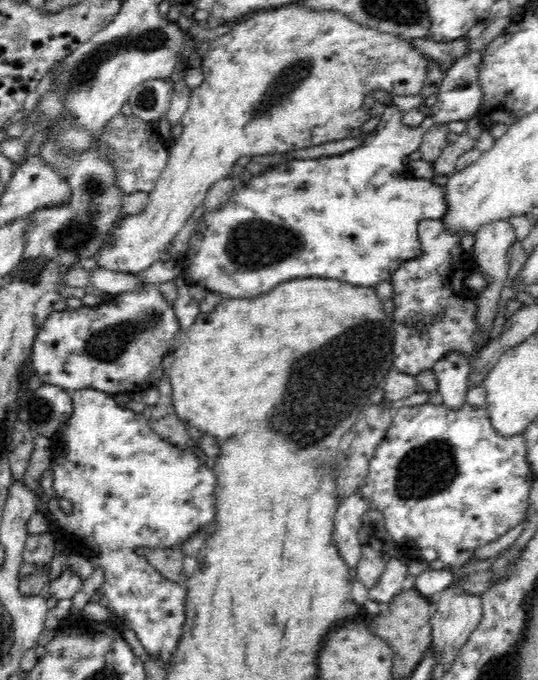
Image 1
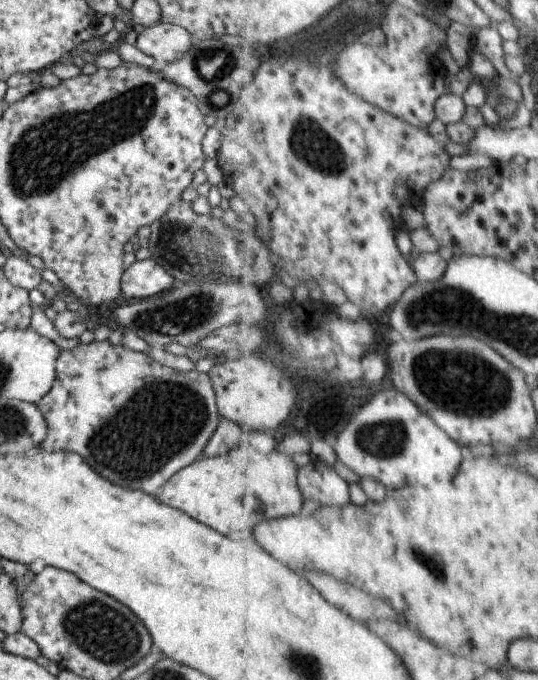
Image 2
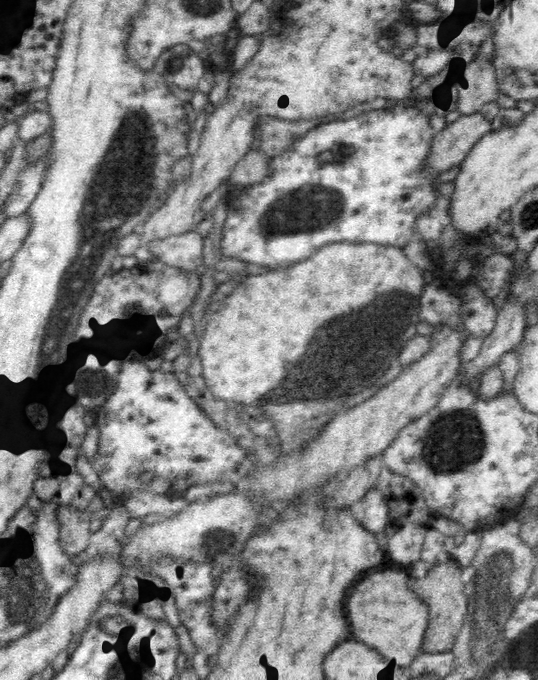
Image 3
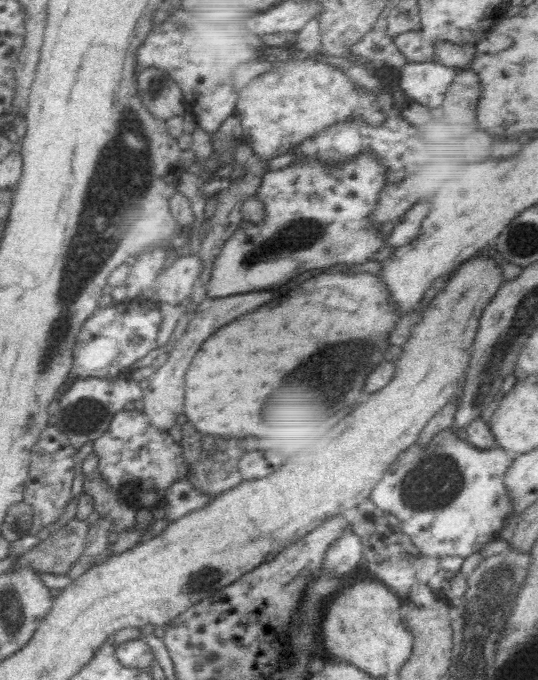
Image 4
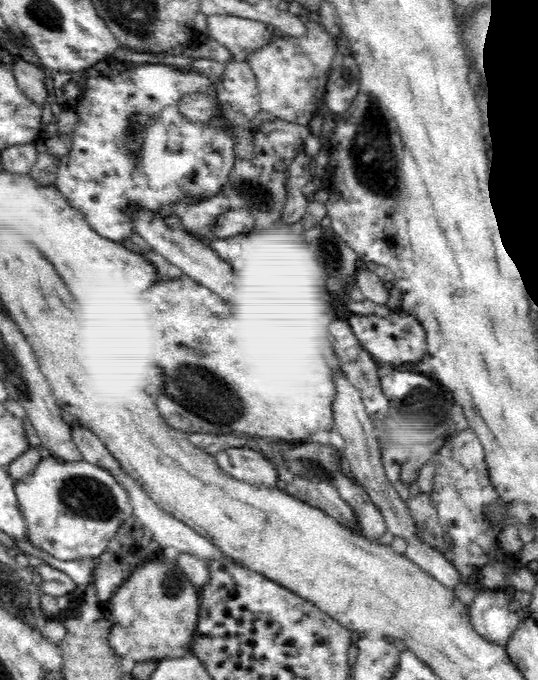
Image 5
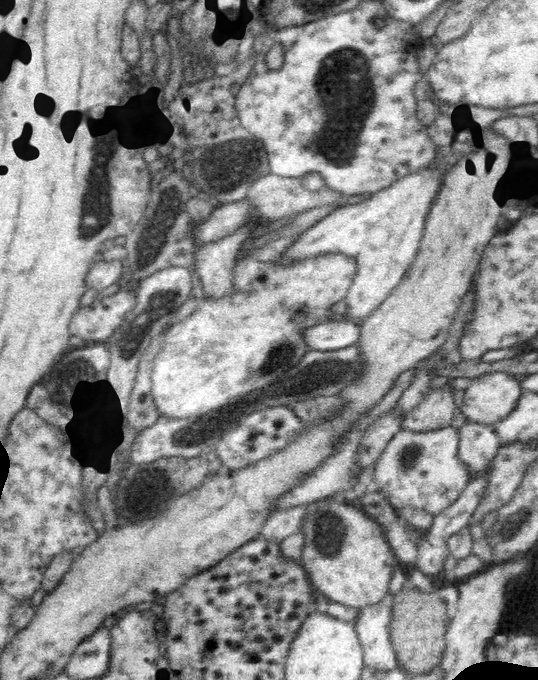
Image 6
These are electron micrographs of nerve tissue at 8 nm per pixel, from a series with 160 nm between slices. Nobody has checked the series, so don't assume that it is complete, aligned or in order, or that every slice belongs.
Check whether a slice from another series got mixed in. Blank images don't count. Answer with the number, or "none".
2

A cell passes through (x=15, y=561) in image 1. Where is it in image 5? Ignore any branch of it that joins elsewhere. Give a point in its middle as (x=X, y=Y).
(x=494, y=615)

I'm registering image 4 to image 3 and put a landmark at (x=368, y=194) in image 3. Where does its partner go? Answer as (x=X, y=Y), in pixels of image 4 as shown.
(x=354, y=222)

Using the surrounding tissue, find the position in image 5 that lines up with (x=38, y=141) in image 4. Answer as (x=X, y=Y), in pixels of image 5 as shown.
(x=464, y=137)

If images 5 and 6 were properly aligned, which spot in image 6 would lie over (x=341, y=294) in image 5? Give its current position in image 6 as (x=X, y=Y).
(x=150, y=265)

